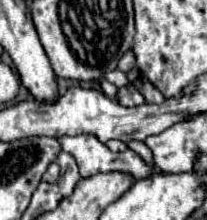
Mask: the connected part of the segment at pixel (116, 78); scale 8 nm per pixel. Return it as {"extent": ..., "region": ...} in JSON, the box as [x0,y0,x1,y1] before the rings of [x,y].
{"extent":[98,71,132,87],"region":[[[112,71],[112,73],[108,73],[108,75],[104,74],[98,82],[101,82],[104,78],[108,79],[110,83],[114,83],[114,85],[118,85],[118,87],[122,87],[122,85],[128,87],[128,85],[132,85],[132,81],[130,81],[122,71]]]}

